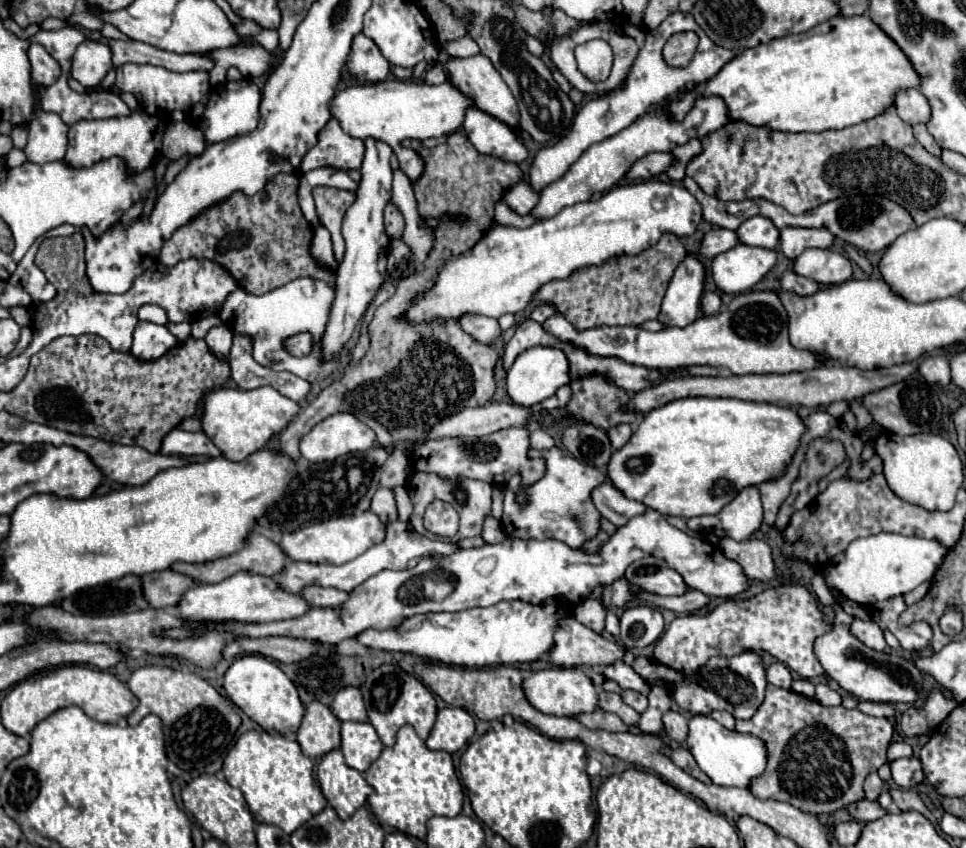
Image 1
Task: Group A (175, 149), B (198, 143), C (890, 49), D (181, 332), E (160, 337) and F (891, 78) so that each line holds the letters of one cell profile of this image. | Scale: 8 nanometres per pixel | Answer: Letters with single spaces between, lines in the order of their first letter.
A B
C F
D
E

